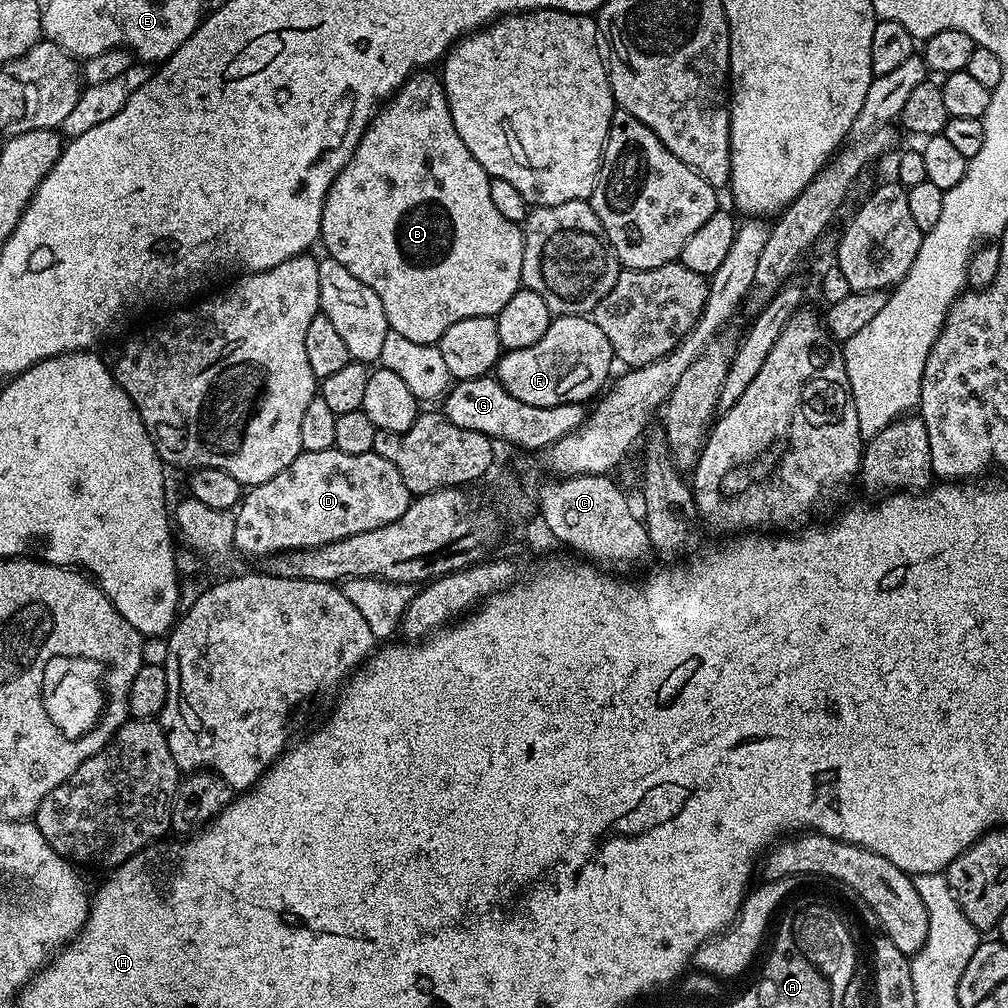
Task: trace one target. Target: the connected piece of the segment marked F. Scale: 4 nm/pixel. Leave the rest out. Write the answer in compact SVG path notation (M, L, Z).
M556 316L534 346L505 351L496 363L494 375L514 398L529 406L584 404L609 383L612 364L612 347L595 320L588 316Z

